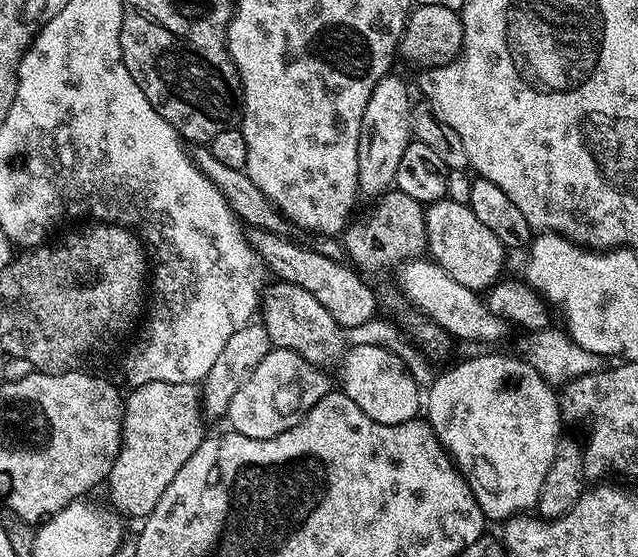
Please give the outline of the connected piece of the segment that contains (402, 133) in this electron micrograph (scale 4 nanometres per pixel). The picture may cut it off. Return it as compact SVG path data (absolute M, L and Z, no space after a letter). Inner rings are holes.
M388 74L372 90L368 106L364 106L364 122L360 130L358 151L358 186L363 197L377 198L393 185L400 157L408 150L410 131L410 88L395 74Z

